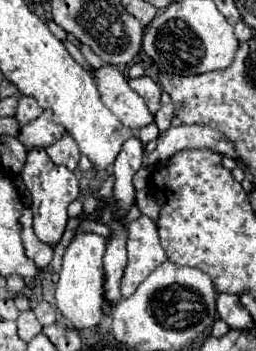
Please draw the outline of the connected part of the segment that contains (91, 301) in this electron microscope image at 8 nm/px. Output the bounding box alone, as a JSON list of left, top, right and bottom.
[55,231,105,329]

